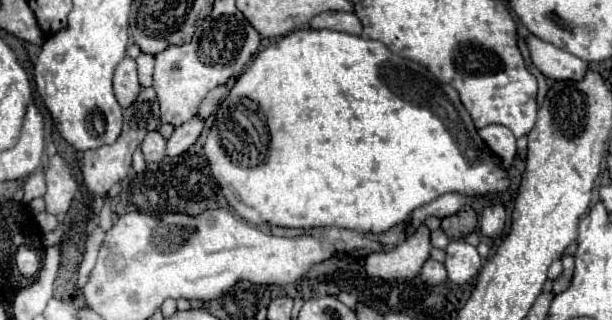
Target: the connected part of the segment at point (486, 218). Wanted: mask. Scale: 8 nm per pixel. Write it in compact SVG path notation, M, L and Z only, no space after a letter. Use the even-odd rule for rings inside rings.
M500 203L494 205L486 205L482 209L482 217L480 217L480 229L486 237L498 237L504 229L504 221L506 221L506 213L504 207Z

